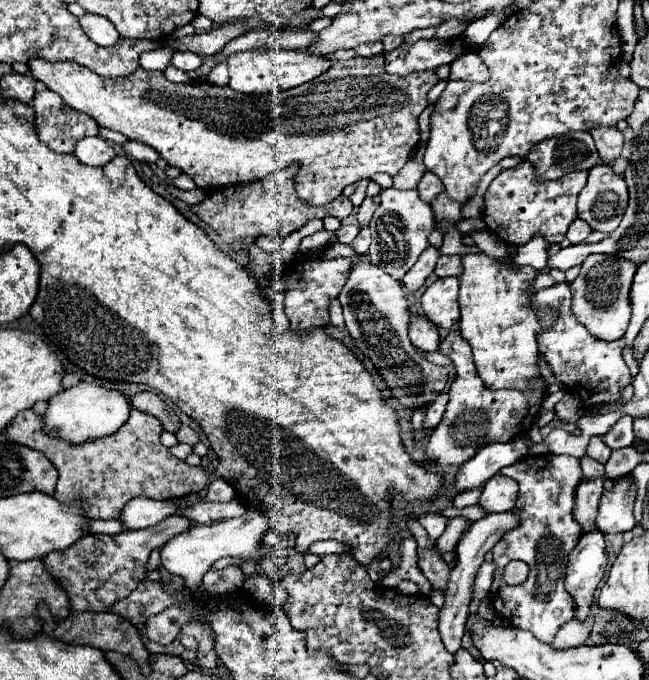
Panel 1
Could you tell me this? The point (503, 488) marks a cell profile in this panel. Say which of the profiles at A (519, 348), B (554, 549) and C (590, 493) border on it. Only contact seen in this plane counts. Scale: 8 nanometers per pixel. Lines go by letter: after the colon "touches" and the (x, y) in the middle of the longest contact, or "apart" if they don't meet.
A: apart
B: touches (517, 486)
C: apart

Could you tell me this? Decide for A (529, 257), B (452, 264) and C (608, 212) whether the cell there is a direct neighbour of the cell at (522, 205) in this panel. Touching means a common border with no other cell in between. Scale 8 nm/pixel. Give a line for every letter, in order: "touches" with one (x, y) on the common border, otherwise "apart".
A: touches (532, 236)
B: apart
C: touches (580, 192)

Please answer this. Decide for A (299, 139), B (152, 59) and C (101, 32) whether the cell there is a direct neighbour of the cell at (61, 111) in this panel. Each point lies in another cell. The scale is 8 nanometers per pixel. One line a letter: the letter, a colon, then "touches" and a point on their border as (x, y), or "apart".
A: touches (72, 108)
B: apart
C: apart

